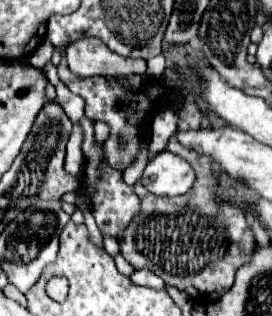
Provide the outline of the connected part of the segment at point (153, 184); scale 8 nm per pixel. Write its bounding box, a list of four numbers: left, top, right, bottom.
[140,150,194,196]

